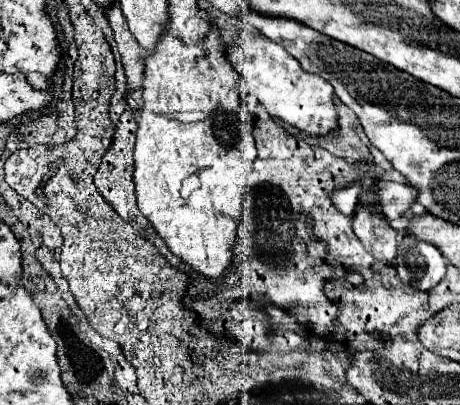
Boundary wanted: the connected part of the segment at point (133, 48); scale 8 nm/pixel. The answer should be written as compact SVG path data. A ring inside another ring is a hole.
M114 2L112 8L106 10L106 18L112 26L114 40L118 44L118 52L122 56L122 68L126 74L126 94L132 94L136 88L142 86L142 70L144 70L144 64L140 62L138 42L130 34L126 18L124 18L118 2Z

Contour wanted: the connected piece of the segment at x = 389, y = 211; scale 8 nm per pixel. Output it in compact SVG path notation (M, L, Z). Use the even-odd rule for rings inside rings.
M378 180L374 186L374 192L380 198L378 208L374 208L374 212L384 216L386 220L394 220L402 216L416 198L416 190L412 186L398 184L398 182Z

